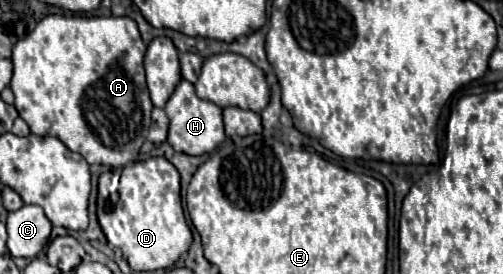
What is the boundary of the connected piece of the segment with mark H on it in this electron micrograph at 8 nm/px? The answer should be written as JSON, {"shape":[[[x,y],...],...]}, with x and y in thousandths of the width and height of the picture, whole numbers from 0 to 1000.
{"shape":[[[360,292],[340,358],[328,380],[328,409],[336,423],[336,496],[332,518],[348,555],[364,555],[376,569],[400,569],[423,555],[447,504],[443,482],[443,438],[439,438],[439,394],[423,372],[400,365],[388,343],[388,321],[380,299]]]}

